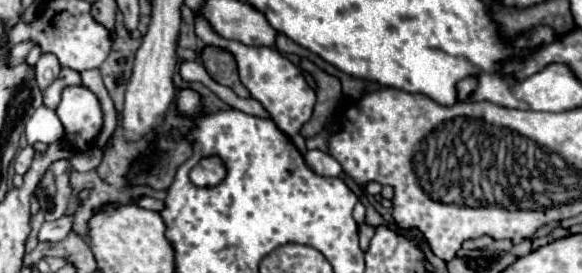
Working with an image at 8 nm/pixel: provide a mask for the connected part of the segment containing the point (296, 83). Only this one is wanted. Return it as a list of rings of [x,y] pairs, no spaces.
[[[196,17],[196,35],[204,41],[204,45],[220,47],[234,55],[234,59],[238,63],[242,85],[250,91],[250,95],[254,99],[258,99],[264,105],[264,109],[270,113],[276,127],[280,127],[280,131],[284,131],[288,137],[294,137],[300,131],[302,123],[306,123],[310,119],[314,103],[316,103],[316,93],[308,87],[300,69],[296,65],[292,65],[284,55],[280,55],[280,51],[276,51],[272,47],[250,47],[250,45],[242,45],[238,41],[222,39],[220,35],[216,35],[210,29],[210,25],[204,19],[198,19],[198,17]]]

